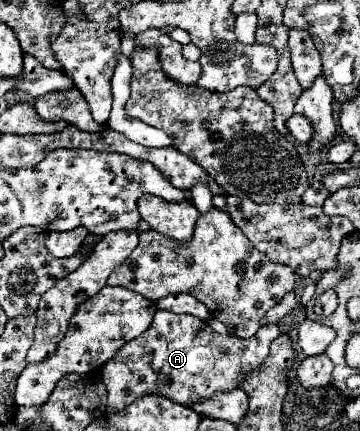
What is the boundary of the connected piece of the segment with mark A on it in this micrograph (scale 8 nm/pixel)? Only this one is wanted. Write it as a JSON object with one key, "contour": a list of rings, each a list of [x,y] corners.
{"contour":[[[157,311],[153,317],[153,323],[149,325],[147,331],[143,331],[135,341],[129,341],[115,353],[111,361],[105,363],[103,367],[103,383],[107,385],[107,411],[117,413],[121,409],[127,409],[133,401],[139,397],[153,393],[153,395],[163,395],[171,401],[177,401],[185,407],[195,405],[199,399],[207,399],[215,393],[227,393],[231,389],[237,389],[243,385],[249,373],[259,371],[261,363],[269,355],[269,345],[271,341],[279,335],[277,325],[267,325],[255,333],[255,337],[249,339],[239,339],[235,335],[219,335],[215,333],[205,321],[193,317],[193,315],[177,315],[177,313],[167,313],[167,311]]]}

